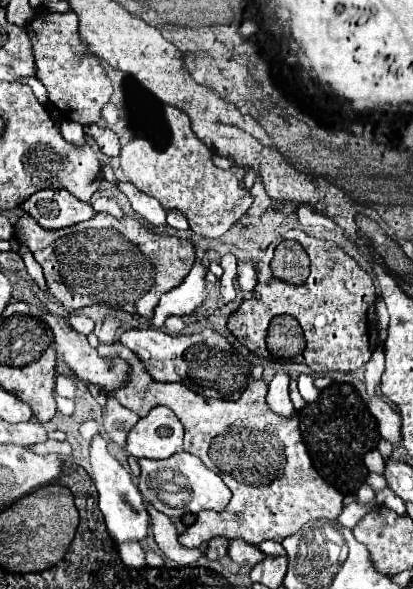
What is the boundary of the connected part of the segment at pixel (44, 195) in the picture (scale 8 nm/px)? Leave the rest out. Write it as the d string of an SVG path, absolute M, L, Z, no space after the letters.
M41 189L21 207L45 229L61 229L95 215L89 203L79 201L65 189Z

